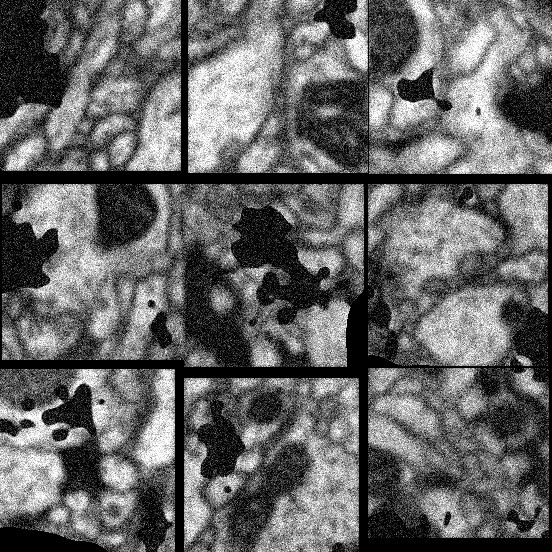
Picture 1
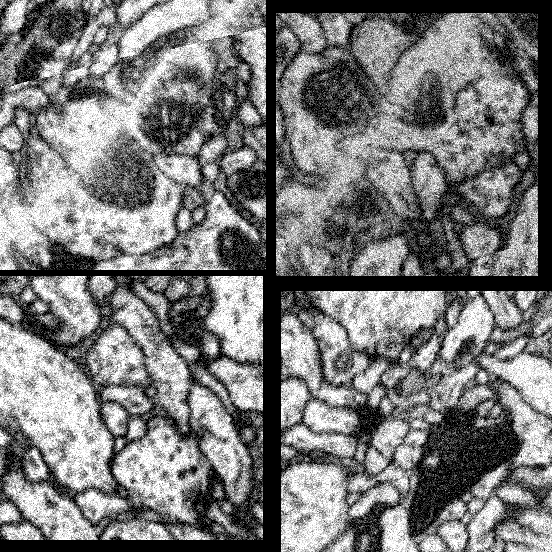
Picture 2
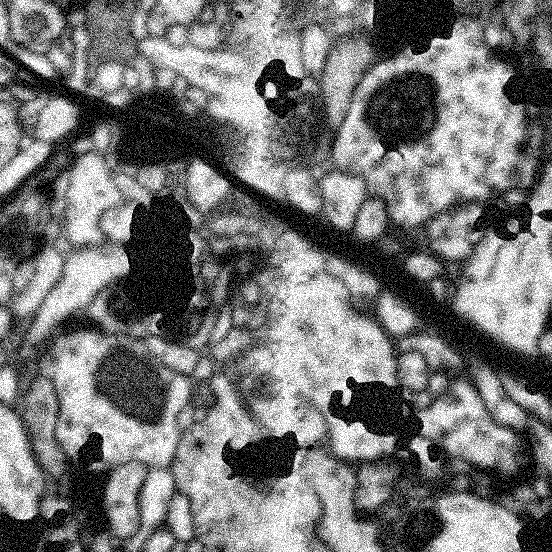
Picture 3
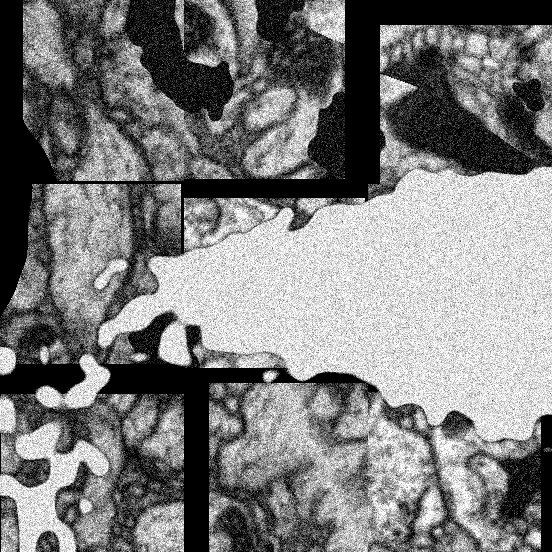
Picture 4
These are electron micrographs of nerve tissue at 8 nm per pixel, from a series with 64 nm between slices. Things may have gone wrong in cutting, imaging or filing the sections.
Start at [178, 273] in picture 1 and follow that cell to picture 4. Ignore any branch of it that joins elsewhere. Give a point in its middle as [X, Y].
[275, 107]

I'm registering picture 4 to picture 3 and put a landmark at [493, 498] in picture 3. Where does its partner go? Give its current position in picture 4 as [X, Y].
[165, 498]

